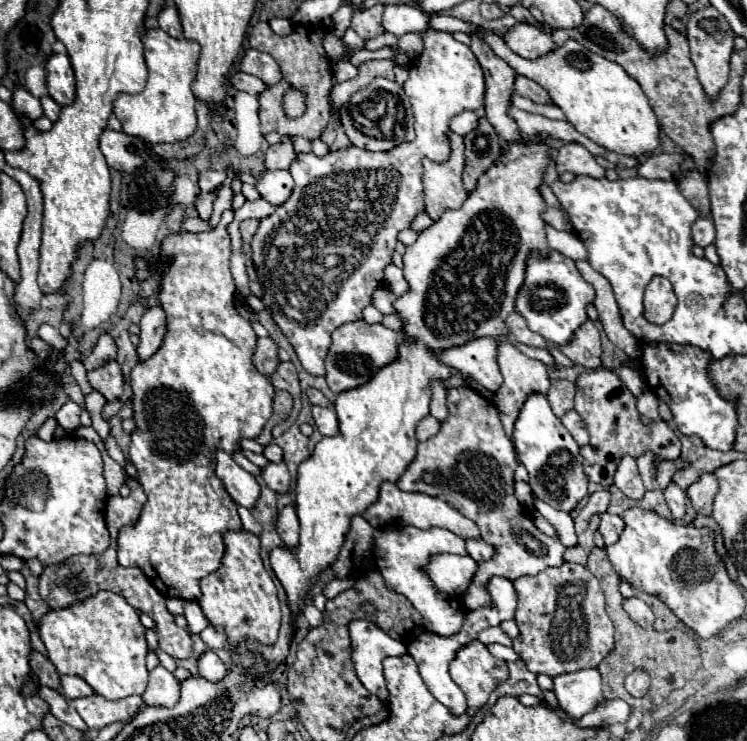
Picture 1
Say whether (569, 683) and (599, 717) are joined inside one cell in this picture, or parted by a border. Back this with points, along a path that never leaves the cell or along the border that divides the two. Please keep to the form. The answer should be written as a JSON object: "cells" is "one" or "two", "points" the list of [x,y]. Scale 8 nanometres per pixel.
{"cells":"two","points":[[573,719],[580,719],[582,716],[593,712],[596,706],[603,701]]}

